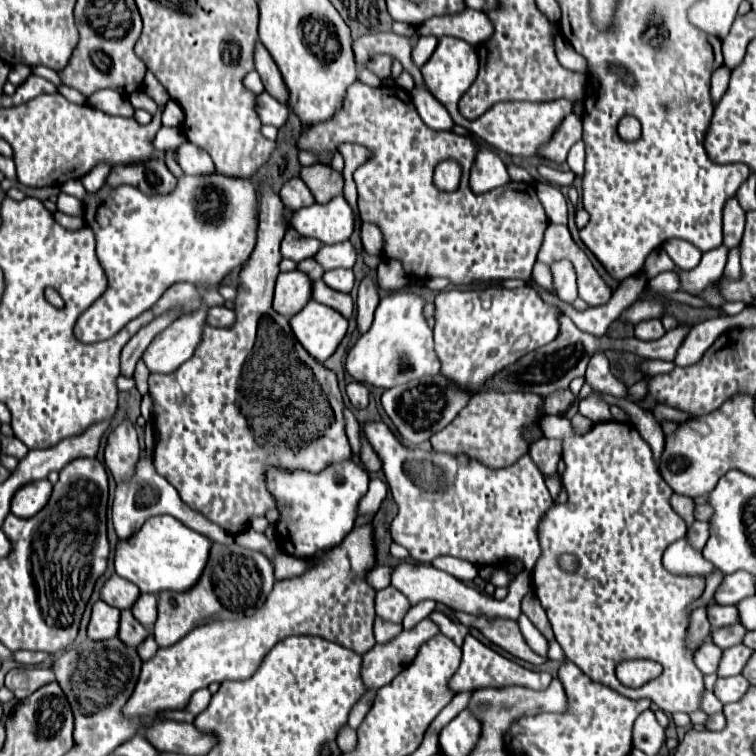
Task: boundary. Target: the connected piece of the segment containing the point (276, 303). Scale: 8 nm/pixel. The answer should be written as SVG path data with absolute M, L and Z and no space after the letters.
M300 271L280 273L276 279L276 291L272 307L284 317L296 315L310 301L310 279Z

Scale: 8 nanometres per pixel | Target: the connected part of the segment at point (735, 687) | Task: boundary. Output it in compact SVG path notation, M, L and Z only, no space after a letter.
M742 675L724 677L724 679L716 681L714 695L722 703L732 703L732 701L738 701L748 691L748 687L750 687L750 683L746 683L746 679L742 679Z

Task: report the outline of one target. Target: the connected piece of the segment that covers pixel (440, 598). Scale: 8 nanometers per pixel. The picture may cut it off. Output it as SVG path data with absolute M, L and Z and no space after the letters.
M400 563L398 567L394 567L392 573L392 585L396 589L400 589L408 599L410 605L416 605L424 599L432 599L436 603L444 603L456 611L464 611L468 615L476 615L476 617L488 617L488 619L518 619L520 611L520 601L522 597L532 589L532 573L530 571L520 571L514 581L508 587L508 595L502 601L496 601L494 597L488 597L468 585L464 585L462 581L458 581L456 577L432 567L432 565L414 565L414 563Z

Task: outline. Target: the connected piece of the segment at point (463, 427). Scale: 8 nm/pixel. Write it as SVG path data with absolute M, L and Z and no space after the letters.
M480 393L458 413L458 417L444 427L440 433L430 437L432 449L450 455L468 455L486 463L488 467L500 469L516 461L528 451L528 443L522 437L522 429L538 421L542 411L542 399L534 393Z

